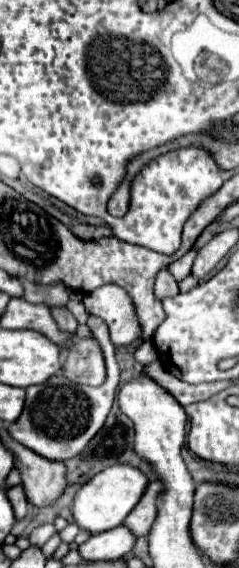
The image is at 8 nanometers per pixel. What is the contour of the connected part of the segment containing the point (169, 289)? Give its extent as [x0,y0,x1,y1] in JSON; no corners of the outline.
[155,268,179,300]

